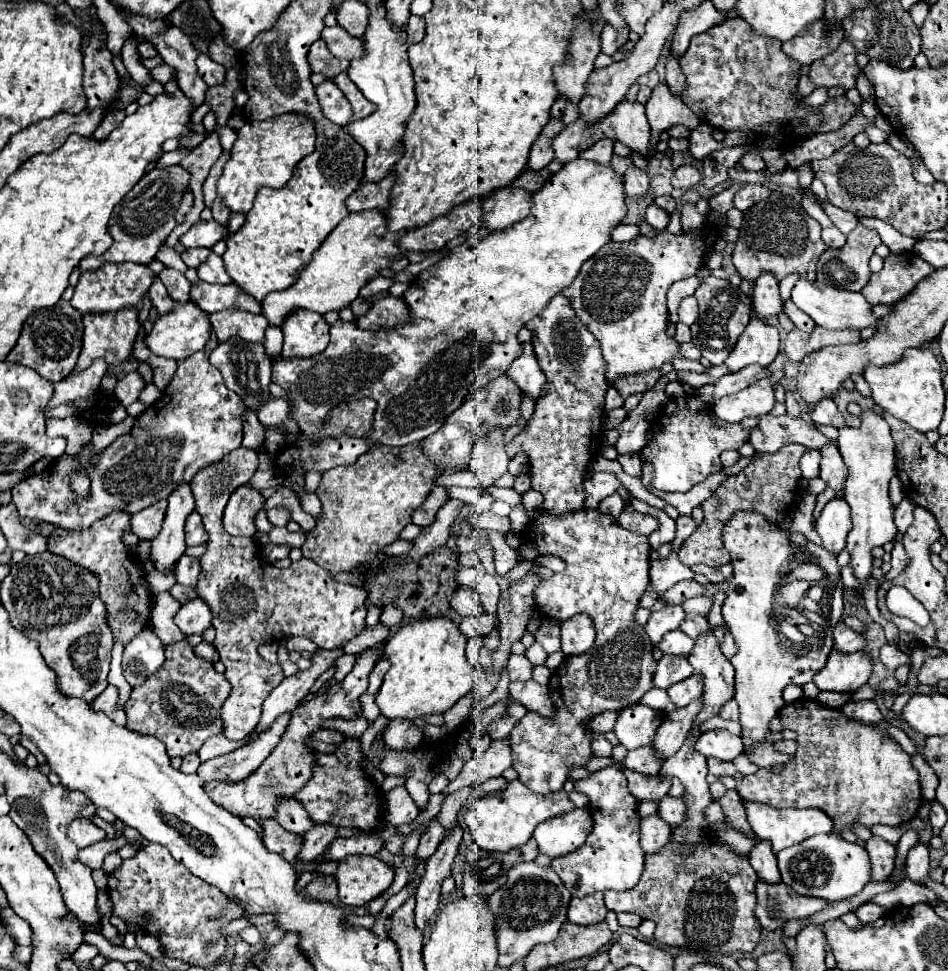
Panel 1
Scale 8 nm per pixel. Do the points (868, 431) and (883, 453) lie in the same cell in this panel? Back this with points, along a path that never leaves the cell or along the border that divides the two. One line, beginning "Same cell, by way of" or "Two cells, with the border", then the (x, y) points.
Same cell, by way of (881, 440)

